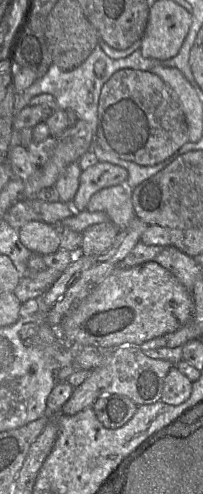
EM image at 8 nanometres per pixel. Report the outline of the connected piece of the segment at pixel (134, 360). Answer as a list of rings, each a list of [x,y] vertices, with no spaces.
[[[134,345],[121,346],[106,351],[104,363],[91,370],[88,378],[74,388],[71,397],[61,408],[60,414],[73,416],[92,407],[99,397],[106,394],[126,396],[138,406],[161,401],[165,378],[173,366],[175,365],[169,361],[147,357],[138,346]]]

